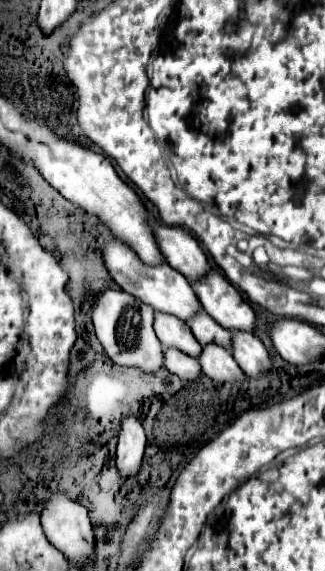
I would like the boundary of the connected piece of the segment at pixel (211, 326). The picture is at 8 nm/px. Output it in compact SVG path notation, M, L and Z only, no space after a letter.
M202 309L194 317L190 317L186 323L192 329L192 333L196 335L196 339L198 339L200 345L218 343L218 345L228 347L230 331L224 329L224 327L220 327L216 321L212 321L212 317L208 313L204 313Z

